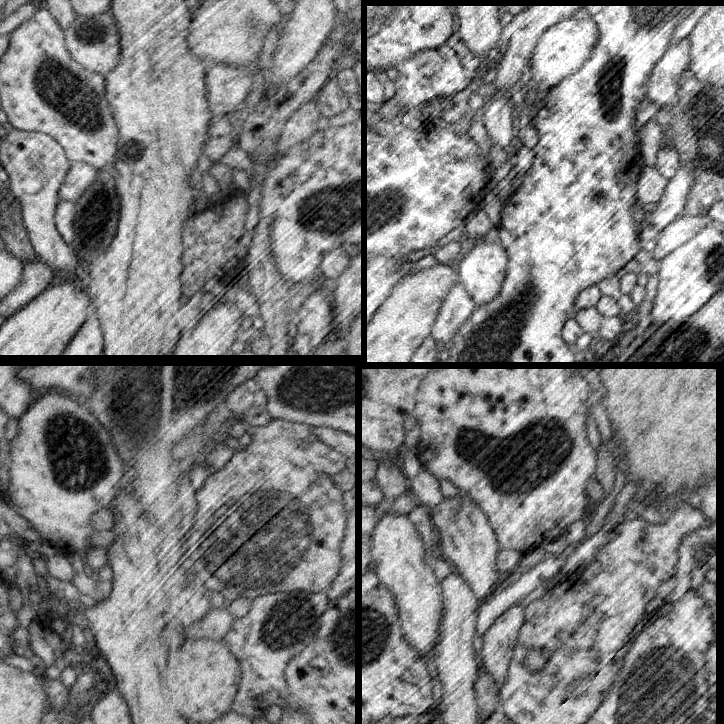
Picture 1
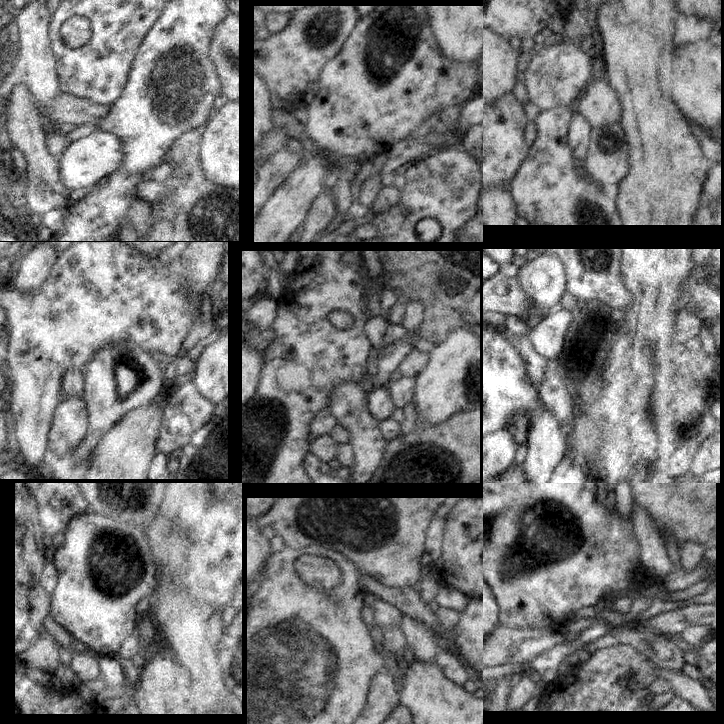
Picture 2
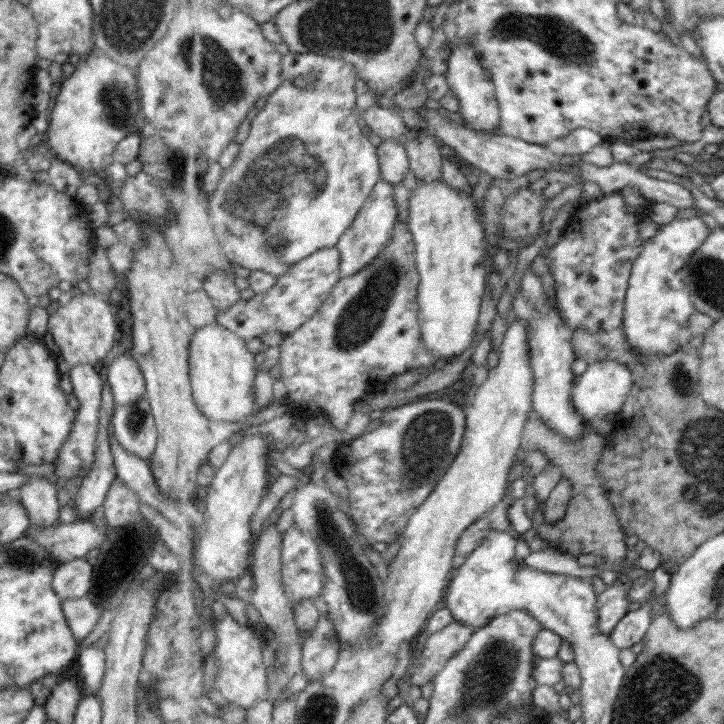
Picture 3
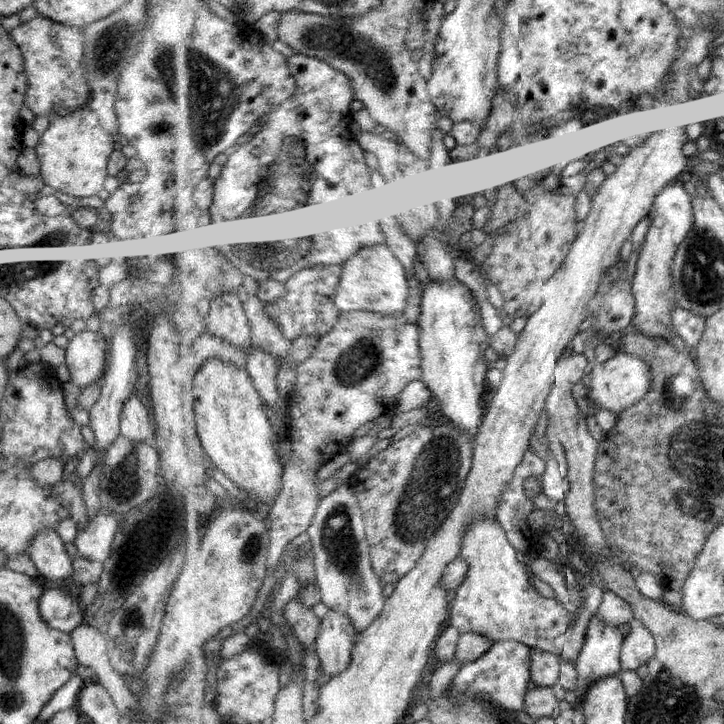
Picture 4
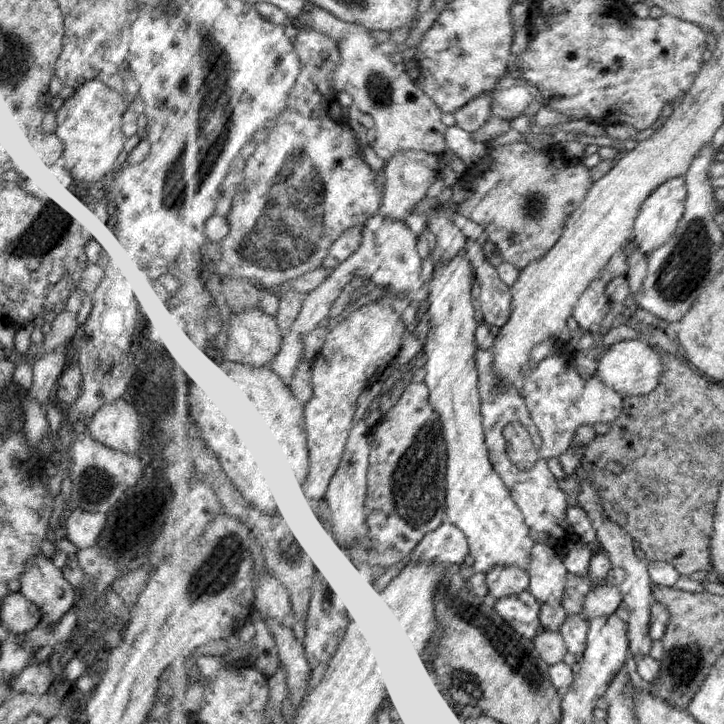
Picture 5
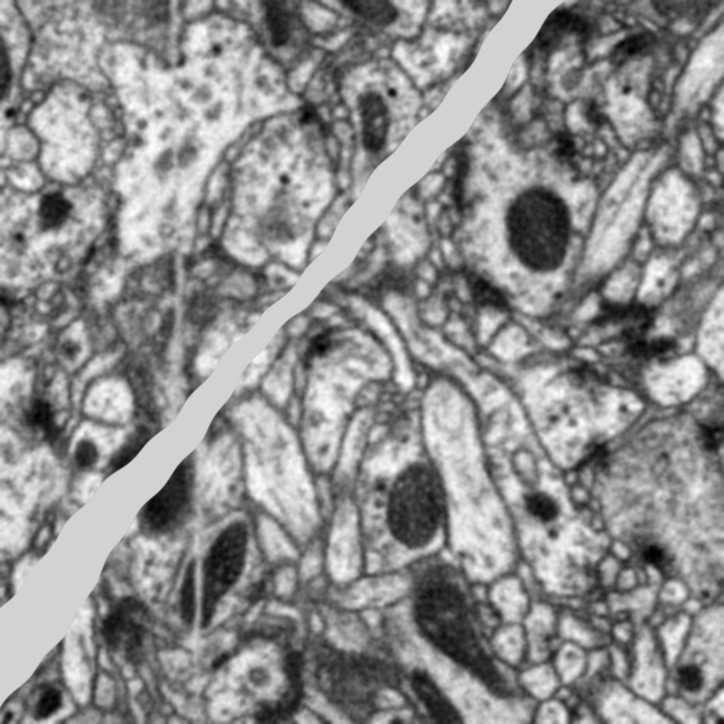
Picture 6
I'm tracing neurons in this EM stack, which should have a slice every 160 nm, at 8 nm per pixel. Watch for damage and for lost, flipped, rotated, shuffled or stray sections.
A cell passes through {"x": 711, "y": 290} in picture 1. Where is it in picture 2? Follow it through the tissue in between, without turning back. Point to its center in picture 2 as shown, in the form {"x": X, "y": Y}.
{"x": 459, "y": 380}

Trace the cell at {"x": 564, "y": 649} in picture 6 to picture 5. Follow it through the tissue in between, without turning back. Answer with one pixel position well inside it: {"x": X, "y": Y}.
{"x": 575, "y": 633}

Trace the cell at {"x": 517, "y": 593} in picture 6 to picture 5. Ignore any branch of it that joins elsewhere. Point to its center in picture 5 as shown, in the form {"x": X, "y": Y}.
{"x": 503, "y": 582}

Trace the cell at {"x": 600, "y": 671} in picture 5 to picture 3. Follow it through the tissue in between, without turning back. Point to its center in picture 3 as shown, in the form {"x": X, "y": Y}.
{"x": 613, "y": 604}

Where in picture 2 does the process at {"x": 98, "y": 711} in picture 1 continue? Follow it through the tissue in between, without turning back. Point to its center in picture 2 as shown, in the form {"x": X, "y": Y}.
{"x": 598, "y": 105}

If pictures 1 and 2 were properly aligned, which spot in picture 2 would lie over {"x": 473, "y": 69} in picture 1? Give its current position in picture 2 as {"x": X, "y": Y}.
{"x": 482, "y": 192}

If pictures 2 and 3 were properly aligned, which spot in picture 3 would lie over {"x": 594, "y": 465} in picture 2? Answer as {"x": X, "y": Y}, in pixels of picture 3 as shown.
{"x": 119, "y": 695}

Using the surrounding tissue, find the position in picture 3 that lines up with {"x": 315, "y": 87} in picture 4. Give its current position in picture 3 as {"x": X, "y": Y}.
{"x": 320, "y": 79}

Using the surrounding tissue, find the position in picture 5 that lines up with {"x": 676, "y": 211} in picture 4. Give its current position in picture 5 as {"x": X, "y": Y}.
{"x": 672, "y": 217}

